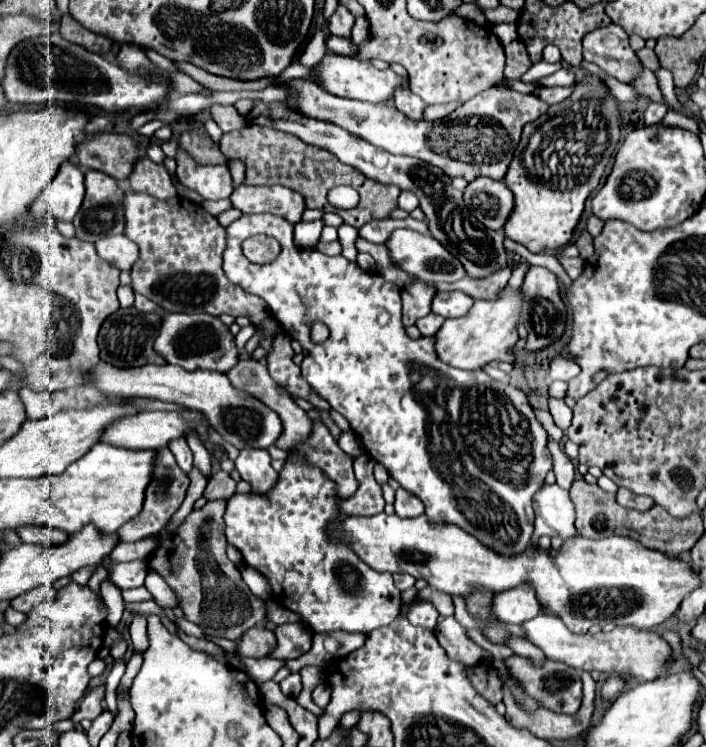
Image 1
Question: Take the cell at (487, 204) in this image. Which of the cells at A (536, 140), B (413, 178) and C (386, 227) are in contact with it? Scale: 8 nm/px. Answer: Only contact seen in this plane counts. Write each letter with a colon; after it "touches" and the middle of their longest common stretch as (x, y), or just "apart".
A: touches (513, 202)
B: touches (476, 217)
C: apart

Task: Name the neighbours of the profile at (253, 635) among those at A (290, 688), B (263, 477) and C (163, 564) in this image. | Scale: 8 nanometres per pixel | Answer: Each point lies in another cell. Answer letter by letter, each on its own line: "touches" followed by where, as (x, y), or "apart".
A: apart
B: apart
C: touches (249, 629)

